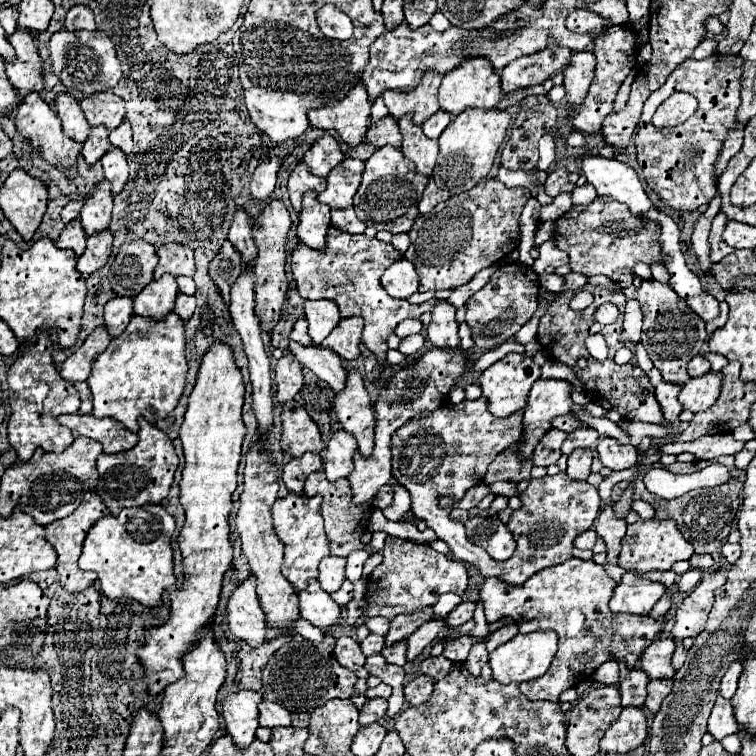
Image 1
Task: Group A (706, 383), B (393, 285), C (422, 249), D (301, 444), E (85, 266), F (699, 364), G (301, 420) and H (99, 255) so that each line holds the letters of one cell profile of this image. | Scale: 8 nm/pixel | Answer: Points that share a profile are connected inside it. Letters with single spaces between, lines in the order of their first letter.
A
B
C
D G
E H
F

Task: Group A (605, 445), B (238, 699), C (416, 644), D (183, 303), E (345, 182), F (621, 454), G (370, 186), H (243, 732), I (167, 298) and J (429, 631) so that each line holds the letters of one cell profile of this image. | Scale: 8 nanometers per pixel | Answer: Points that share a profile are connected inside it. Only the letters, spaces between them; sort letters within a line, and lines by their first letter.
A F
B H
C J
D
E
G
I

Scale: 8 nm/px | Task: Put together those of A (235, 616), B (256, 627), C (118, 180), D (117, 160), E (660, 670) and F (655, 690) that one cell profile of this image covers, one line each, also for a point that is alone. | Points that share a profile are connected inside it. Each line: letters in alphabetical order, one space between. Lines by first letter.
A B
C D
E
F

